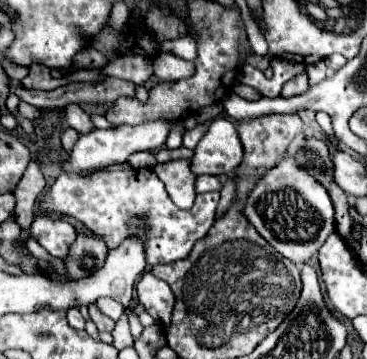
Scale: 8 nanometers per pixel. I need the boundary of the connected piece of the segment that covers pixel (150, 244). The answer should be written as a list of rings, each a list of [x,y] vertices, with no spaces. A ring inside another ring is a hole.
[[[127,168],[127,170],[113,170],[113,172],[99,172],[87,180],[75,178],[75,174],[59,174],[51,190],[39,200],[39,208],[43,214],[67,214],[79,220],[87,230],[97,234],[109,248],[117,248],[119,242],[125,238],[141,238],[145,244],[145,260],[149,266],[155,264],[169,264],[175,260],[183,260],[189,256],[193,244],[201,240],[215,222],[215,208],[219,204],[219,192],[197,194],[195,204],[191,210],[177,208],[169,194],[165,192],[163,182],[157,174],[149,168]]]

